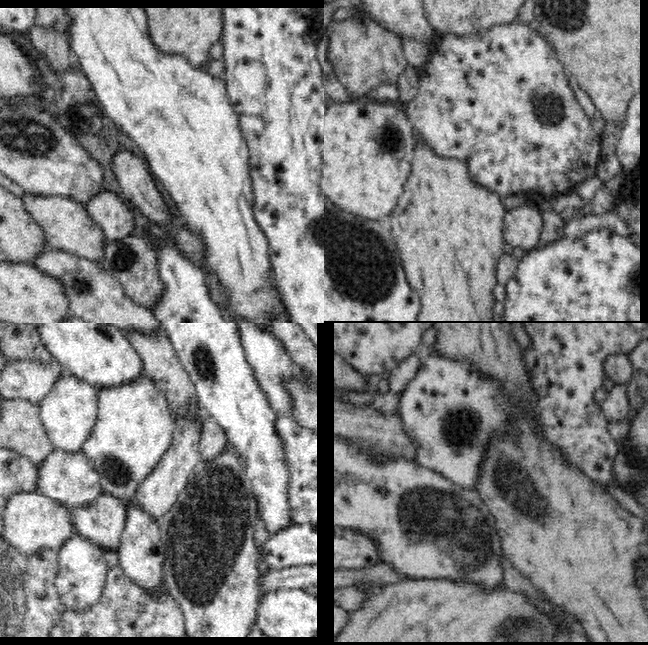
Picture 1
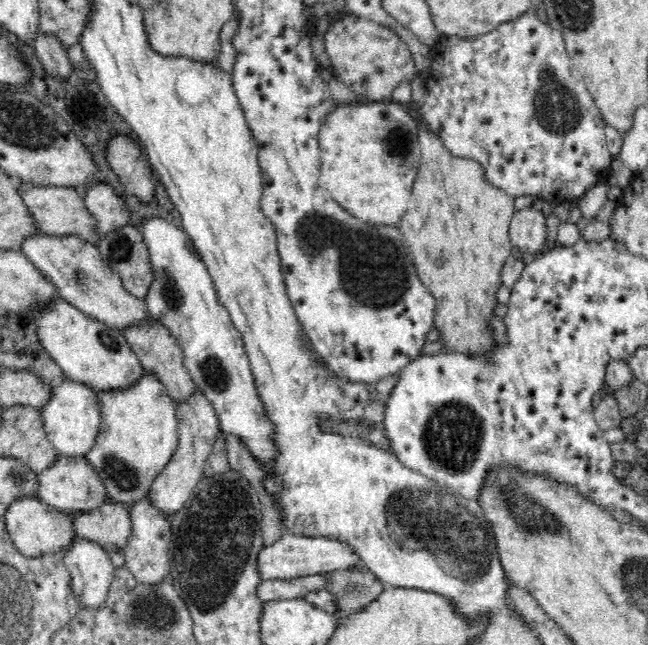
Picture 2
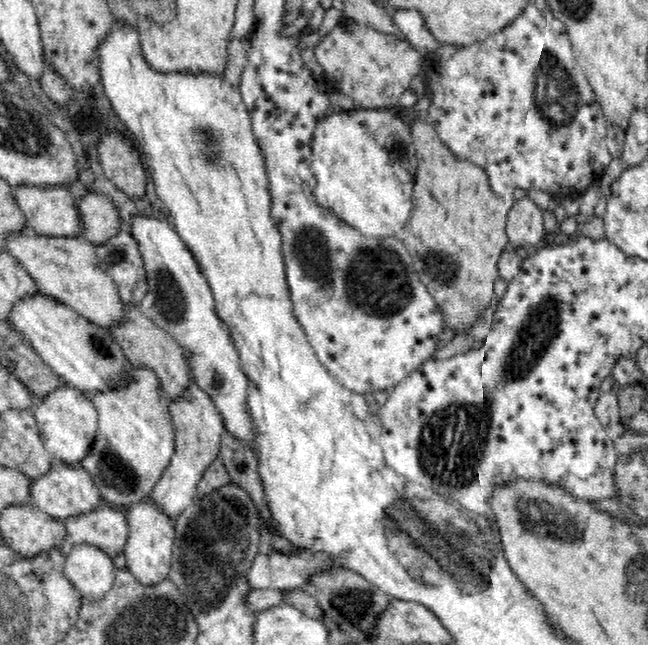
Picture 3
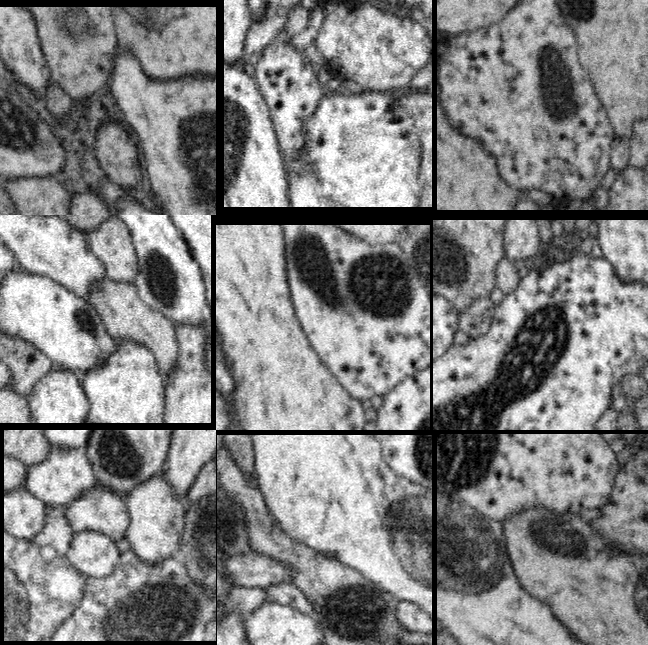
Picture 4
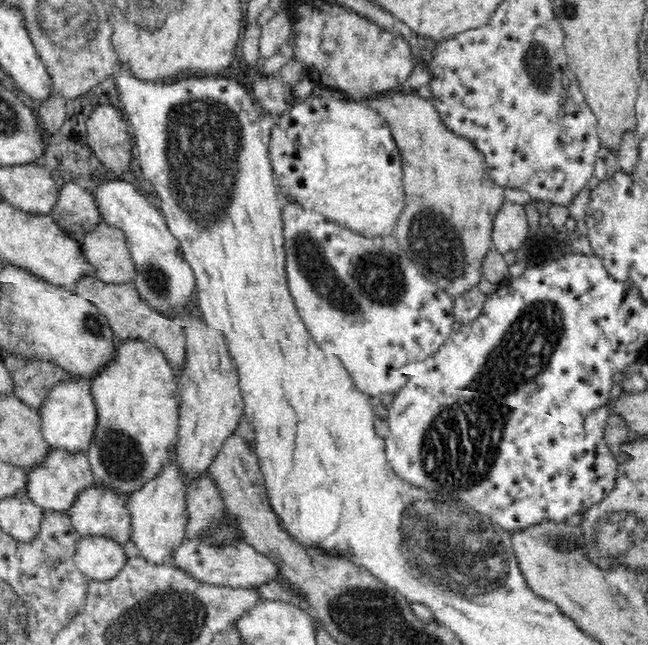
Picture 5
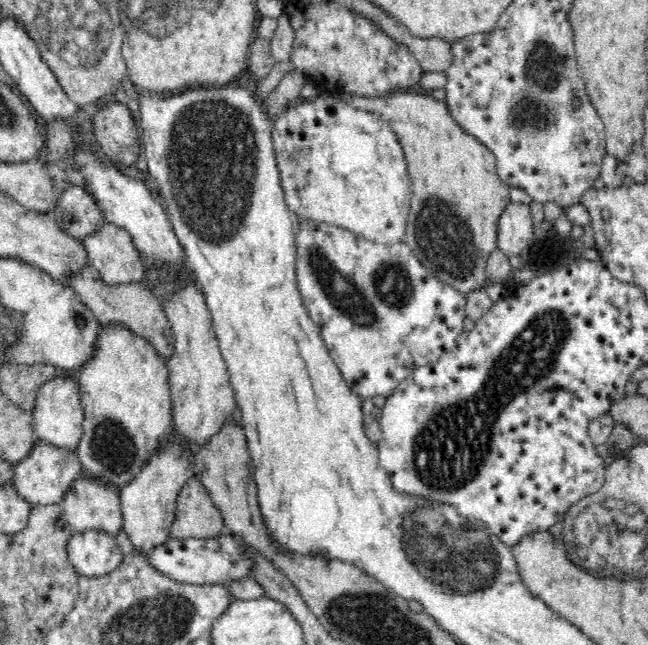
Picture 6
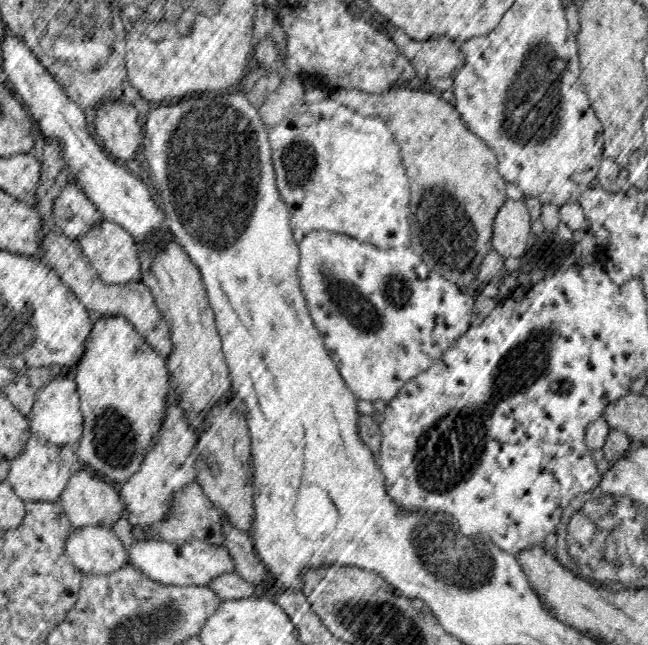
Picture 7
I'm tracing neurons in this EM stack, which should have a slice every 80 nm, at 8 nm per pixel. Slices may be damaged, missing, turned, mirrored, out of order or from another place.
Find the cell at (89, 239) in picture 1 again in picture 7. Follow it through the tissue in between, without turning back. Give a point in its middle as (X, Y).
(19, 176)

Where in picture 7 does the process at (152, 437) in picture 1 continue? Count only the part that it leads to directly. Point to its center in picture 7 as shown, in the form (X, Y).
(123, 383)

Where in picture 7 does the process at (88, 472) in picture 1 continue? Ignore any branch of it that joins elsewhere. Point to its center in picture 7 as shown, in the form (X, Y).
(39, 474)

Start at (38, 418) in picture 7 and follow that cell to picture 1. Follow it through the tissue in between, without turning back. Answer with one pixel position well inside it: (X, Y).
(70, 413)

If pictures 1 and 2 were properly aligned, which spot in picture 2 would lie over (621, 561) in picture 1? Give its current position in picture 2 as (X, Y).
(612, 564)

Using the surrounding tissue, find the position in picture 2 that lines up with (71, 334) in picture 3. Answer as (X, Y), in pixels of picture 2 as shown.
(71, 326)

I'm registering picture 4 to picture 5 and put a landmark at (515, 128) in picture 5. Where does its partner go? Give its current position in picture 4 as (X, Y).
(528, 125)

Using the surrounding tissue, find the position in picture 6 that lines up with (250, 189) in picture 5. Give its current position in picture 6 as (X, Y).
(258, 191)

